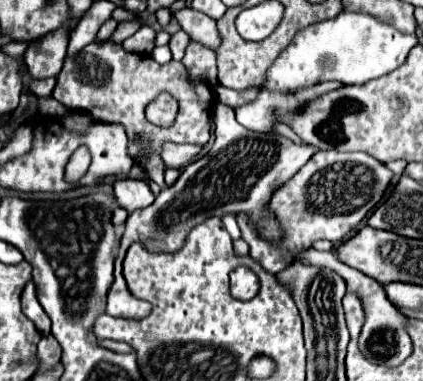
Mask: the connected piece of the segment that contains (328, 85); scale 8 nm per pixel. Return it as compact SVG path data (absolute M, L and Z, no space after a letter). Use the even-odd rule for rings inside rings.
M325 81L325 83L317 83L311 87L299 89L293 95L263 89L253 103L235 109L235 115L237 115L237 121L241 125L245 125L247 129L267 133L279 121L281 113L289 113L297 105L303 105L303 101L307 101L307 95L317 97L321 93L327 93L327 91L333 91L339 87L341 87L341 83L337 83L337 81Z

